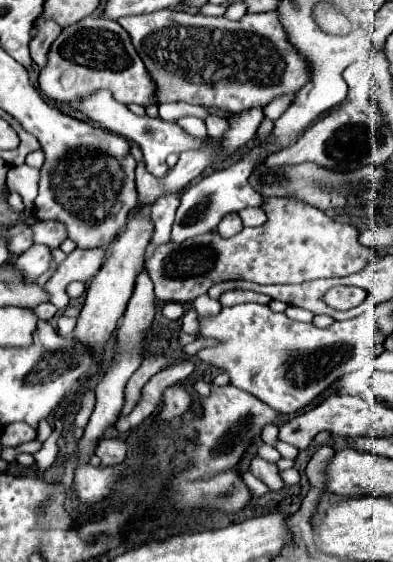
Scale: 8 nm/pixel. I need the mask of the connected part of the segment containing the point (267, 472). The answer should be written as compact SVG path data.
M254 455L252 461L250 461L250 473L254 473L254 477L258 477L262 483L266 483L274 491L284 487L282 479L278 475L276 463L270 463L270 461L266 461L266 459L258 457L258 455Z

